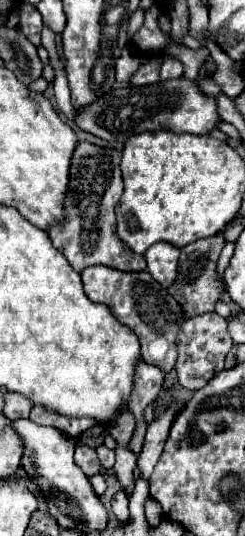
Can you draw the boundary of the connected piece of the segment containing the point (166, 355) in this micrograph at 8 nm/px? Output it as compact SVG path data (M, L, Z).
M89 266L81 272L81 280L85 286L85 294L93 302L107 304L115 318L123 324L127 324L141 340L141 352L143 360L153 366L161 366L163 370L171 370L177 360L177 334L181 330L181 324L187 320L185 312L181 310L181 304L155 282L155 278L143 270L143 272L121 272L107 266Z

